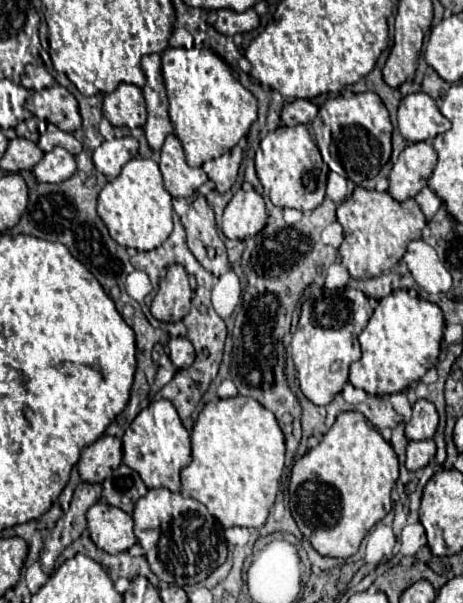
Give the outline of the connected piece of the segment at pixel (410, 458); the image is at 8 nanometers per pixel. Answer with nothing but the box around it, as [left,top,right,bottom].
[407,440,435,470]

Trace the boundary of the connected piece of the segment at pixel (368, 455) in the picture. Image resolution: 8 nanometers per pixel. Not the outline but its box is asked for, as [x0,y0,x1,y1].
[289,412,397,558]

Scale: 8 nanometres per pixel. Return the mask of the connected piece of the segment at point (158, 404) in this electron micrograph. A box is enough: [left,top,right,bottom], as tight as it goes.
[123,398,191,492]

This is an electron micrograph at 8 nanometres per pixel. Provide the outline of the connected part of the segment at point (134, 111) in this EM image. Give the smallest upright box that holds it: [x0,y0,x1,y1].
[103,82,147,128]

